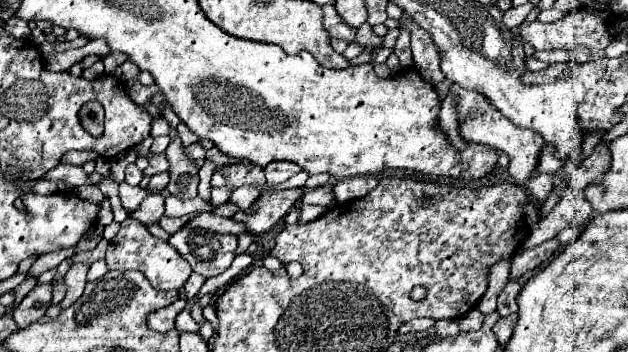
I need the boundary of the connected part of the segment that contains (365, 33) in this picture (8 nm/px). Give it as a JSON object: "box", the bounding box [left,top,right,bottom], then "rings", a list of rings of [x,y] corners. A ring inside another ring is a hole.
{"box":[356,23,382,47],"rings":[[[362,23],[360,29],[358,29],[358,33],[356,33],[356,43],[378,47],[378,45],[382,45],[382,39],[374,35],[374,31],[372,31],[372,27],[368,23]]]}

